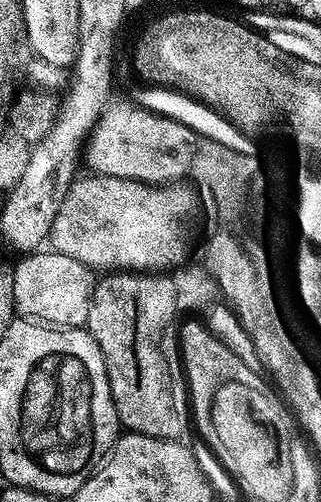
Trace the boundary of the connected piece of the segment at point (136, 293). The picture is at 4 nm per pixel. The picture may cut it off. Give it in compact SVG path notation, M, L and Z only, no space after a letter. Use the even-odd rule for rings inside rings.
M108 273L105 275L108 276L101 283L99 280L93 286L86 330L104 358L104 372L108 375L108 385L112 390L116 416L129 432L149 435L155 439L179 440L180 434L188 427L189 412L179 411L176 408L176 395L168 384L169 368L162 364L151 342L158 325L171 324L176 319L172 313L172 286L164 281L164 273Z

